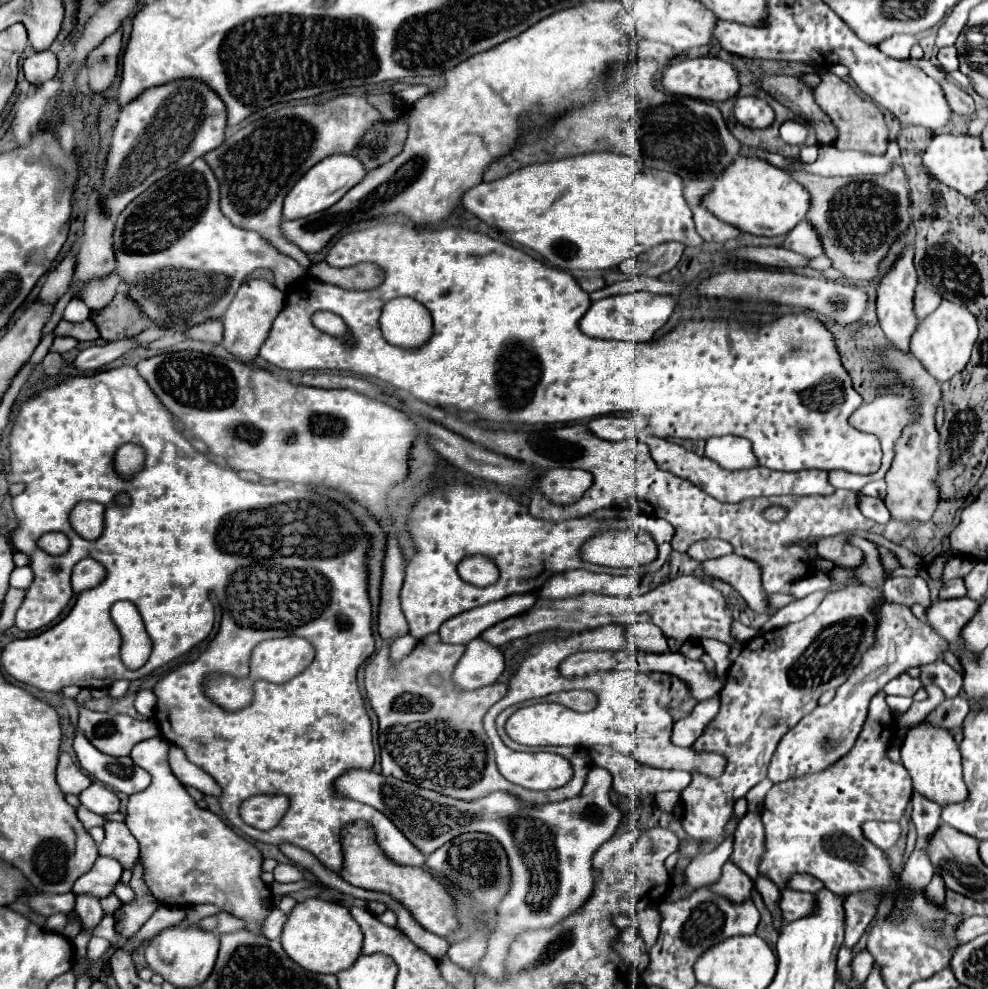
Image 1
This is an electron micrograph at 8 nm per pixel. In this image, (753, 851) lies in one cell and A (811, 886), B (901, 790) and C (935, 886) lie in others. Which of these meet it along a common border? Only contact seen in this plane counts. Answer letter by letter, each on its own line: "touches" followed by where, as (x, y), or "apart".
A: apart
B: touches (763, 842)
C: apart

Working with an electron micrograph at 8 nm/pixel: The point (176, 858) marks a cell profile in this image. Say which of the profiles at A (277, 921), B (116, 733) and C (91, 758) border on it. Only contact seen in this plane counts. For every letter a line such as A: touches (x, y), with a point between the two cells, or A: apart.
A: touches (264, 918)
B: touches (142, 740)
C: touches (145, 770)

